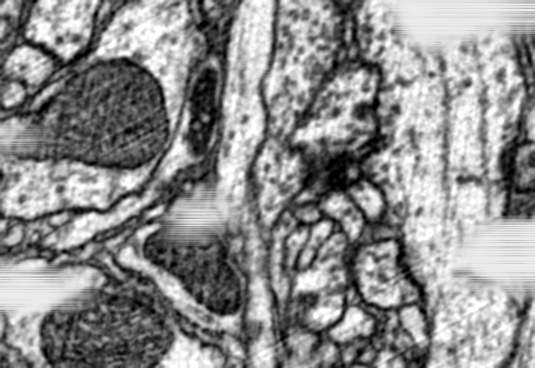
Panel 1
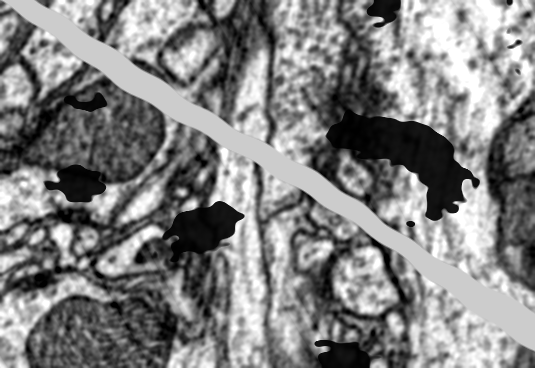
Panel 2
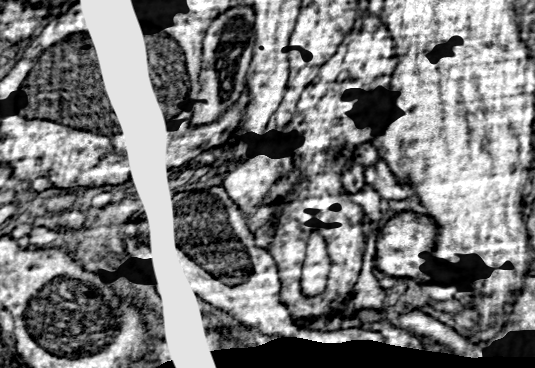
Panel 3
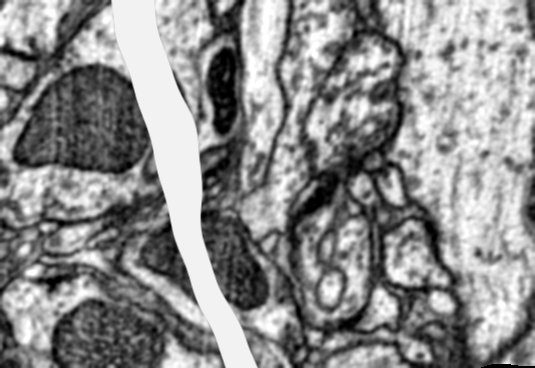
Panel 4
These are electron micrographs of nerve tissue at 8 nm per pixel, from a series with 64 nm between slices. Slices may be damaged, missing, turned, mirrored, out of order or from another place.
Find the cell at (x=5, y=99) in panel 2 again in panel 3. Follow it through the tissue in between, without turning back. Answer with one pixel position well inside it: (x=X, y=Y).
(x=18, y=21)

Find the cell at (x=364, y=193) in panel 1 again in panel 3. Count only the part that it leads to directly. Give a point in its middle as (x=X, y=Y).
(x=378, y=177)

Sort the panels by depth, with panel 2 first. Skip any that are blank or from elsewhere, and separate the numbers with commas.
2, 1, 4, 3

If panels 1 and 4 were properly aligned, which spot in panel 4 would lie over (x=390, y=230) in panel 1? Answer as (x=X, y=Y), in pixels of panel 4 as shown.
(x=410, y=210)

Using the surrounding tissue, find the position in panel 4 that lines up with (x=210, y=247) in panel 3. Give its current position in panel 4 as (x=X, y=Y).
(x=226, y=271)

